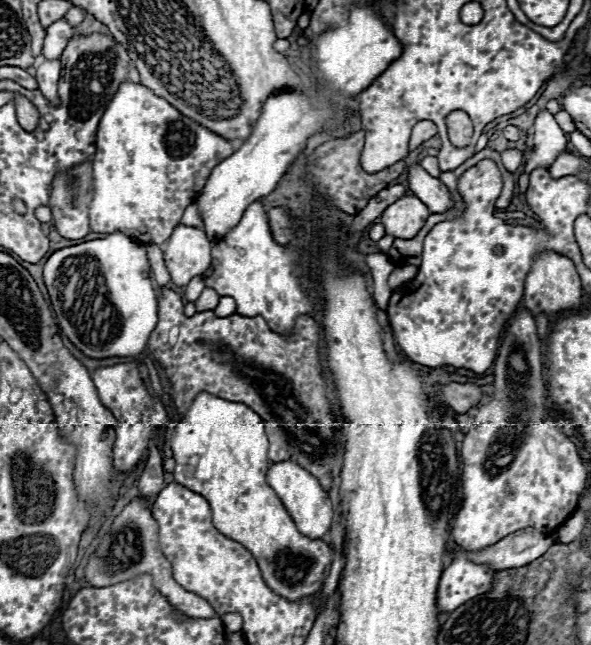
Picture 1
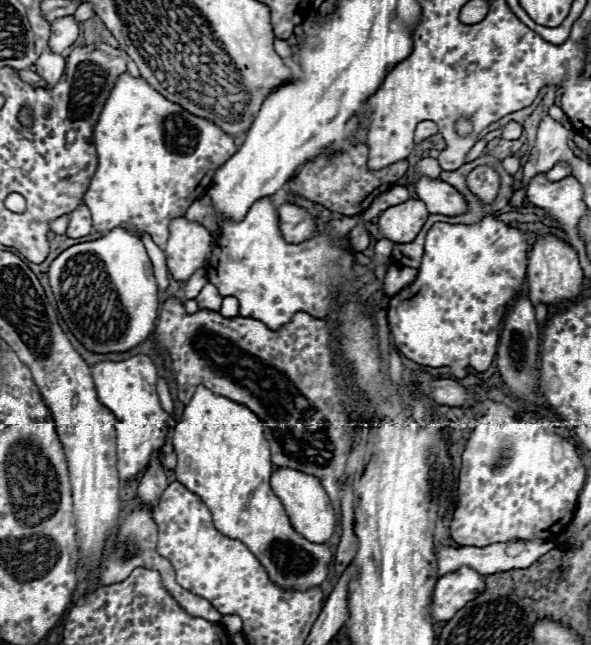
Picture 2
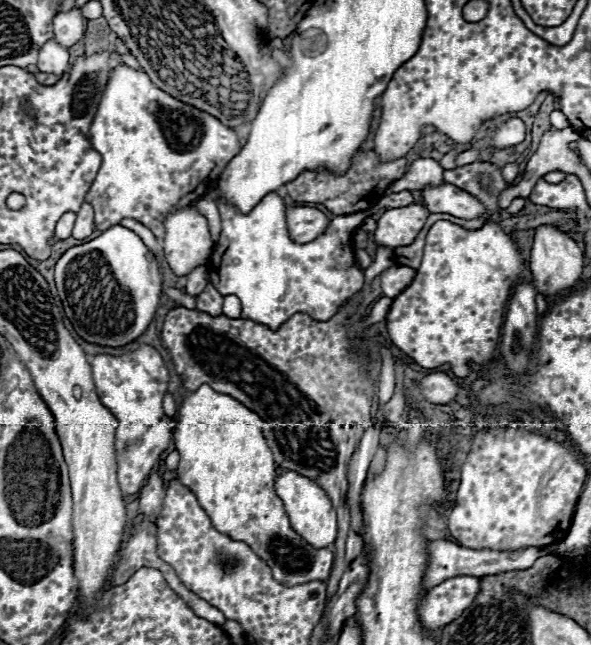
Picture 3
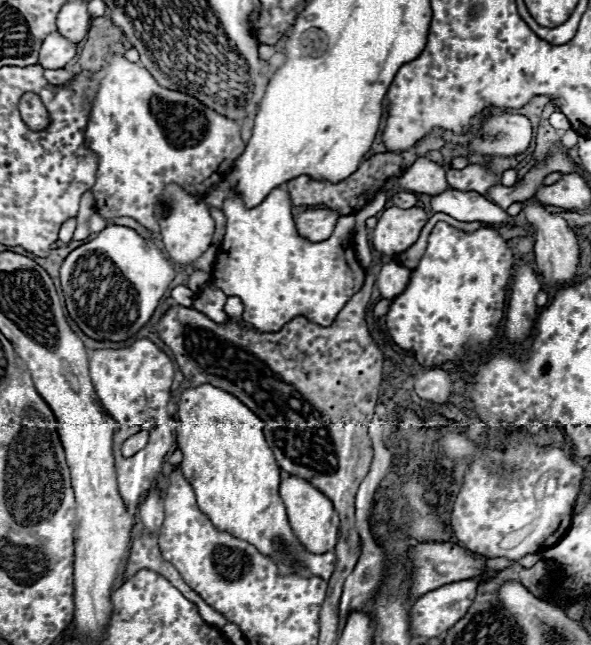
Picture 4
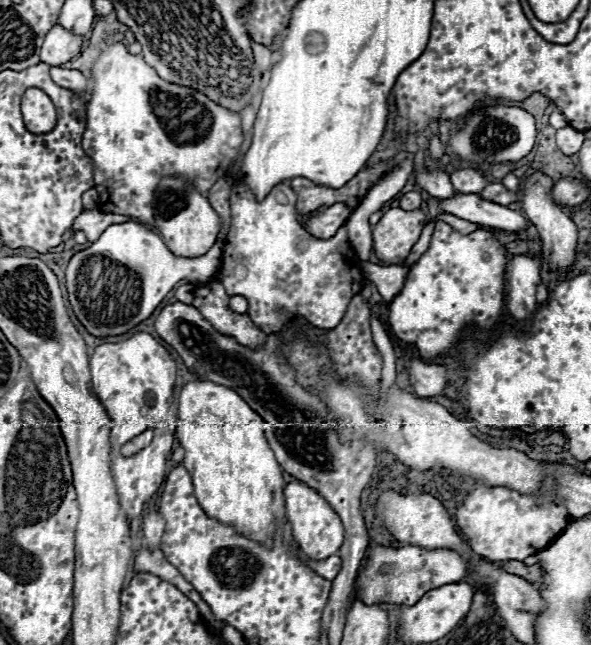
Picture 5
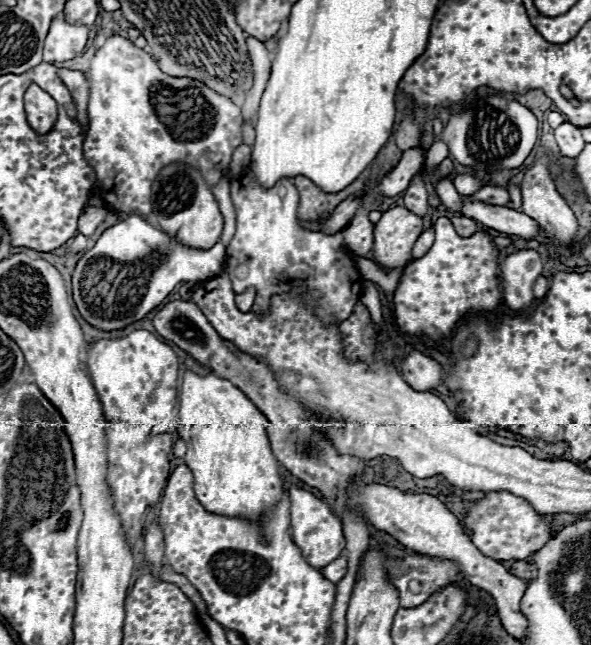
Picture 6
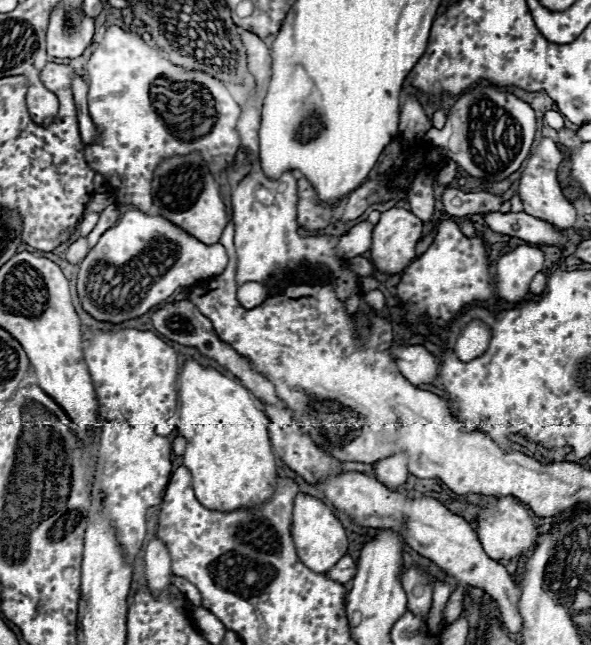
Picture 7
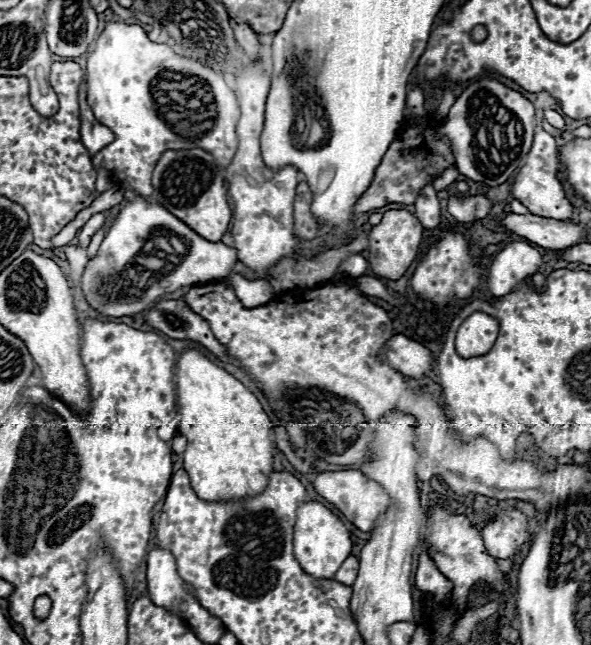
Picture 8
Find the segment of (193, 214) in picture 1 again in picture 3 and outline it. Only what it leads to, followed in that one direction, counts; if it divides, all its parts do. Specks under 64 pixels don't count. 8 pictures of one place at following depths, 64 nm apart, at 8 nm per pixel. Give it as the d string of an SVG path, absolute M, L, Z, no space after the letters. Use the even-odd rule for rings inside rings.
M202 198L202 200L198 200L198 202L194 204L194 208L196 208L202 216L206 216L208 226L210 226L210 232L212 232L212 238L214 238L214 242L216 242L218 236L220 236L220 214L218 214L216 202L210 200L210 198Z

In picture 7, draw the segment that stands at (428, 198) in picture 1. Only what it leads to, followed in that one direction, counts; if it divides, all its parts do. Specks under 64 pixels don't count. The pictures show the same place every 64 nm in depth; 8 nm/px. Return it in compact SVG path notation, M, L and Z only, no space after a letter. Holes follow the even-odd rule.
M484 212L482 218L494 232L516 236L530 244L558 246L568 240L564 232L526 212Z

